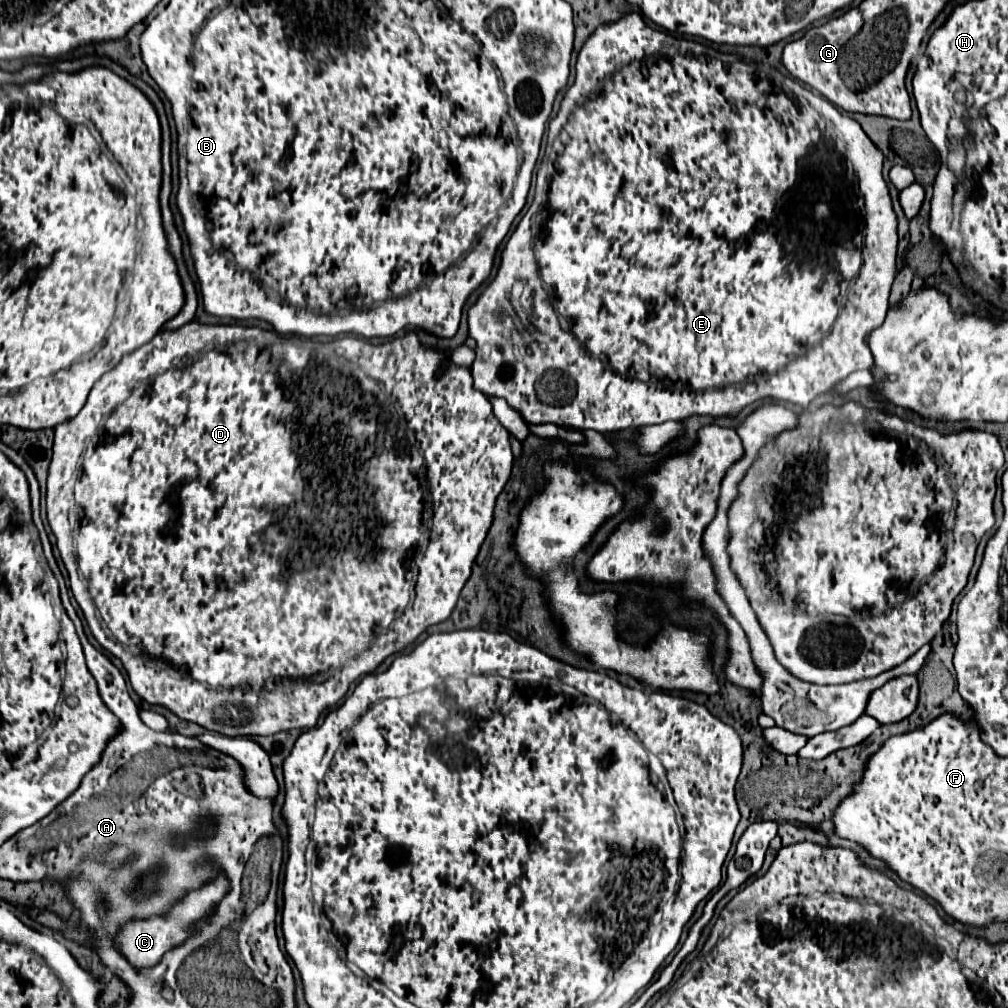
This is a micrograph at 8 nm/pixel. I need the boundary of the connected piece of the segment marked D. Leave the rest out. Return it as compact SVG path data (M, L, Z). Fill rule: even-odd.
M189 322L189 324L185 324L185 326L177 328L177 330L161 330L161 332L157 332L147 344L143 344L135 352L123 356L121 362L115 368L111 368L107 374L103 374L103 378L93 386L93 390L91 390L85 406L81 408L81 412L77 416L73 416L71 420L67 420L67 422L63 422L63 424L59 424L55 428L53 460L49 464L46 482L47 520L51 524L51 530L53 530L55 538L57 538L57 548L61 552L63 564L67 568L70 589L75 600L79 602L85 618L87 618L87 624L89 624L95 640L107 652L111 652L113 656L117 656L123 662L123 666L125 666L125 670L129 674L129 682L131 682L133 690L143 700L147 700L149 704L165 706L165 708L173 710L179 718L195 722L195 724L201 724L203 728L219 732L219 734L225 734L225 736L255 736L255 734L271 736L271 734L293 730L293 728L309 730L309 728L313 728L317 724L317 720L319 720L319 716L321 716L321 712L325 708L337 704L347 694L347 690L349 690L353 680L357 680L359 676L375 672L383 664L385 658L405 650L429 626L439 624L439 622L443 622L443 620L447 620L451 616L451 612L453 612L453 608L455 608L455 604L459 600L459 592L465 586L467 578L471 576L471 566L473 566L475 556L477 556L477 552L479 552L479 548L481 548L481 544L483 544L483 540L487 536L487 530L491 526L495 500L497 500L499 492L503 490L505 482L509 480L511 466L513 466L513 452L511 452L511 444L509 444L509 432L493 416L493 410L491 410L491 404L489 404L487 396L473 388L471 370L469 368L459 368L459 366L449 362L449 370L443 376L437 376L437 368L439 368L439 362L443 358L445 356L441 352L431 350L431 348L423 348L419 344L415 332L409 332L403 338L395 338L395 340L389 340L389 342L383 342L383 344L379 345L369 344L368 340L353 336L345 336L344 338L333 340L333 342L327 342L327 344L323 344L323 342L315 342L313 344L313 340L309 340L309 338L283 338L283 336L275 336L275 332L265 332L265 330L259 330L259 328L245 328L245 326L233 326L233 324L231 326L223 326L223 324ZM309 362L313 362L313 374L305 374L305 368L309 366ZM319 376L321 376L321 390L313 388L313 382L317 382ZM421 450L423 450L423 456L425 456L427 478L425 478L425 470L423 470ZM427 532L429 532L429 544L427 544L427 550L423 552L419 574L417 574L417 560L421 556L421 548L425 544ZM67 550L71 552L73 564L75 564L71 568L67 566ZM413 586L415 586L415 600L409 604L411 588Z

